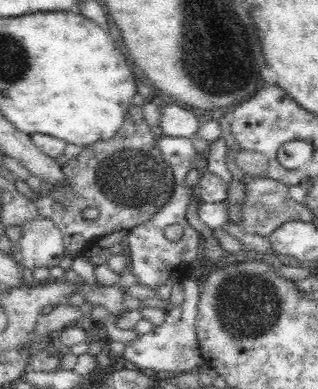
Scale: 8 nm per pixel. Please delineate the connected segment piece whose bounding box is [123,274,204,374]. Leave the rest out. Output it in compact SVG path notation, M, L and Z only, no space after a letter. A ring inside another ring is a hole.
M201 275L186 276L181 280L184 301L180 306L171 306L167 310L165 322L154 327L150 332L140 335L138 340L127 342L124 347L123 359L129 360L137 370L153 372L186 373L197 371L204 362L198 344L195 320L201 292Z

